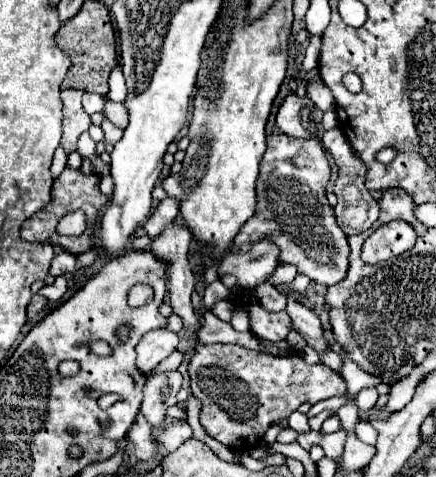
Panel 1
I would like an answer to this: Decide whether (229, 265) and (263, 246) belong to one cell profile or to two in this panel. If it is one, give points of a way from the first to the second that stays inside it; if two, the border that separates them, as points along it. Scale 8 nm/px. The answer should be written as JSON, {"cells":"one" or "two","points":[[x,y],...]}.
{"cells":"one","points":[[237,261]]}

